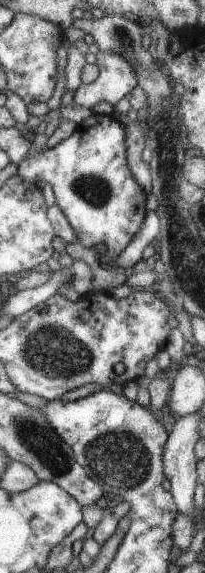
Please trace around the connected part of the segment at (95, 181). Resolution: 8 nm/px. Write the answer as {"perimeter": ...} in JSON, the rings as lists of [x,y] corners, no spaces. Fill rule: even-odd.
{"perimeter":[[[92,112],[68,138],[18,162],[16,174],[22,179],[35,184],[42,180],[51,186],[55,204],[74,230],[77,242],[92,250],[99,243],[106,246],[98,260],[101,264],[110,264],[129,244],[146,213],[146,194],[130,174],[124,150],[124,130],[117,118]]]}

